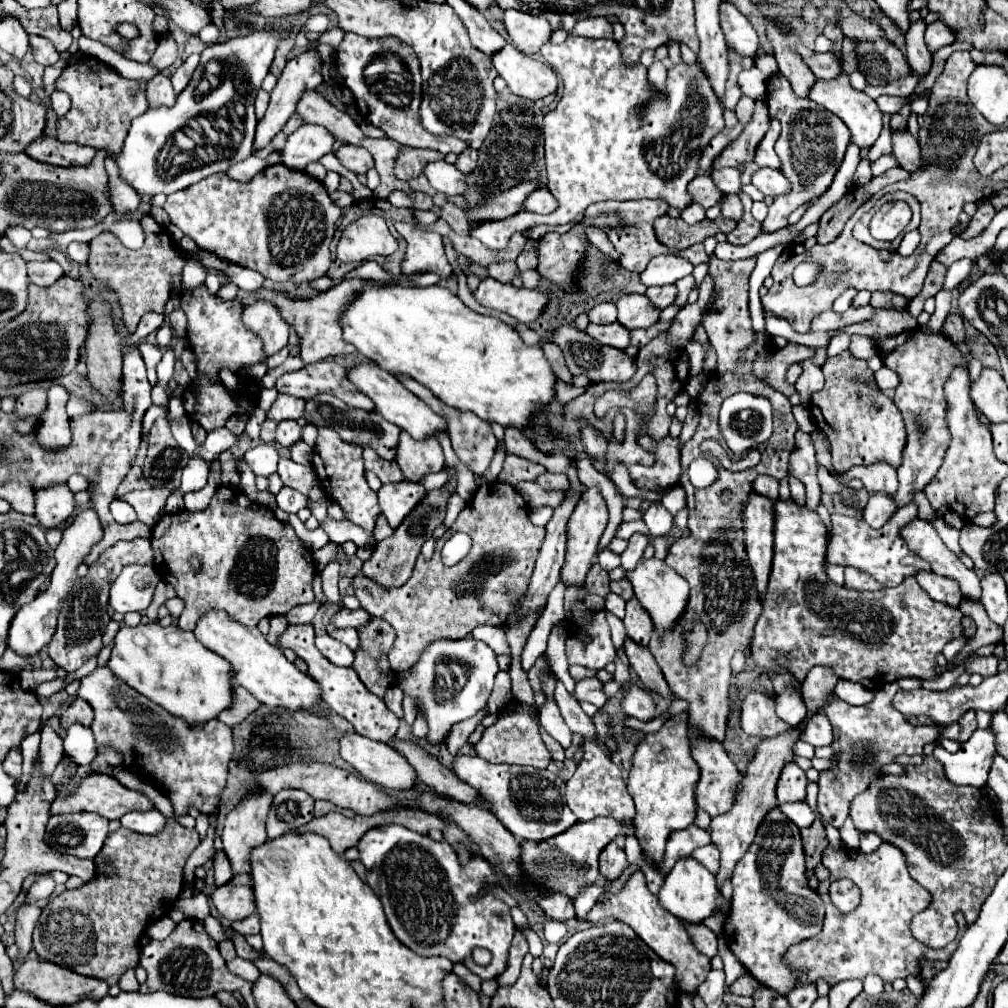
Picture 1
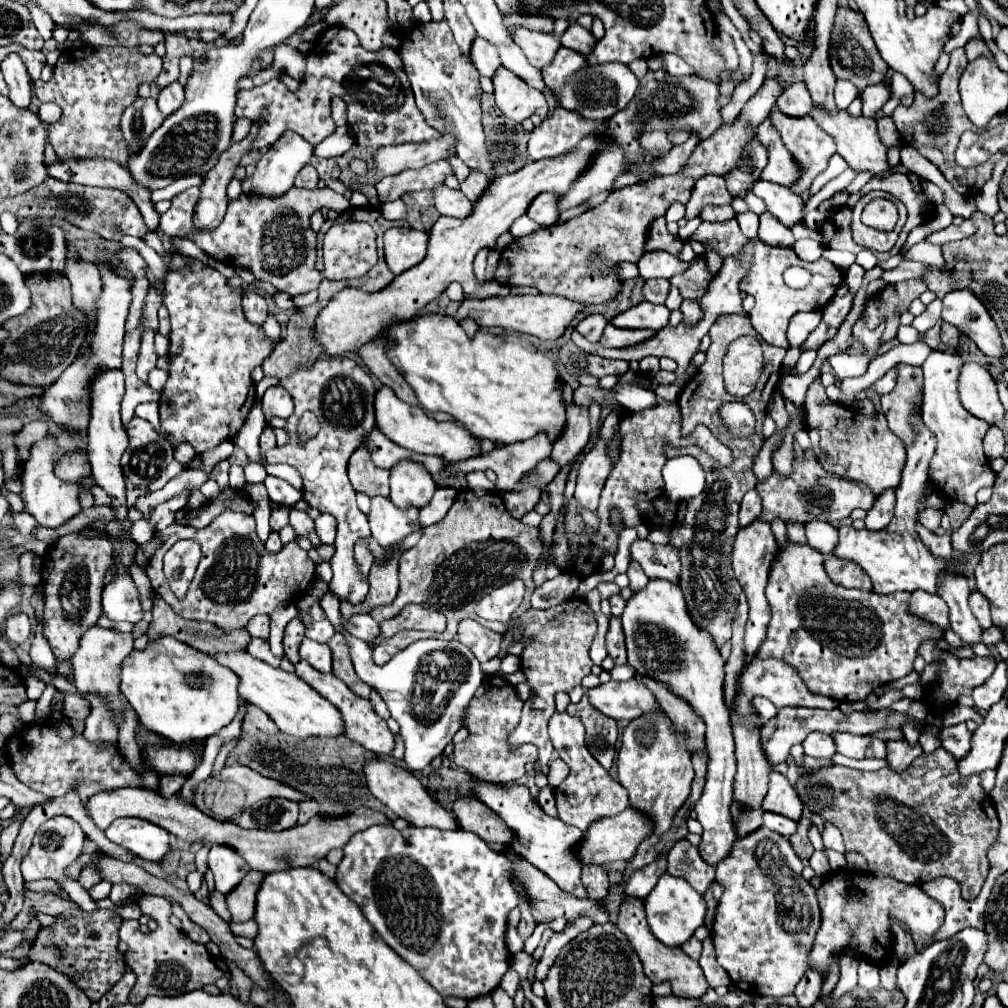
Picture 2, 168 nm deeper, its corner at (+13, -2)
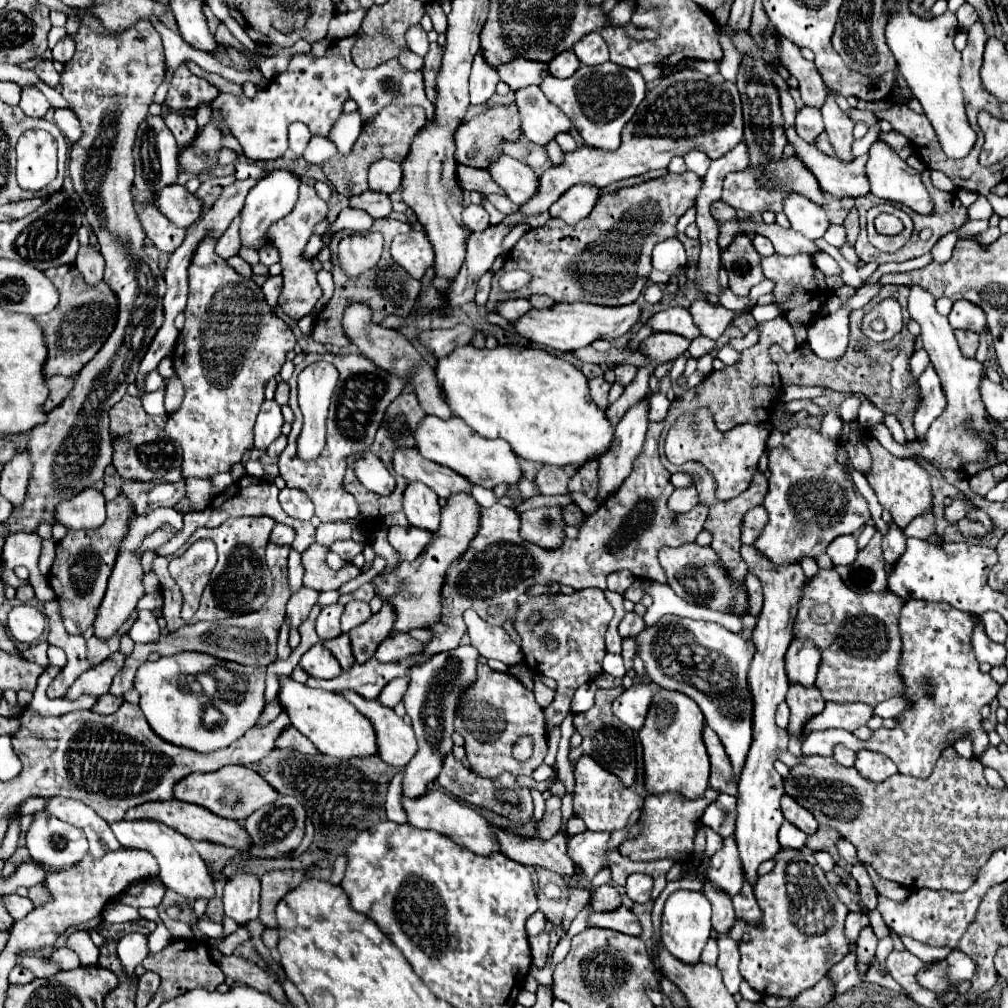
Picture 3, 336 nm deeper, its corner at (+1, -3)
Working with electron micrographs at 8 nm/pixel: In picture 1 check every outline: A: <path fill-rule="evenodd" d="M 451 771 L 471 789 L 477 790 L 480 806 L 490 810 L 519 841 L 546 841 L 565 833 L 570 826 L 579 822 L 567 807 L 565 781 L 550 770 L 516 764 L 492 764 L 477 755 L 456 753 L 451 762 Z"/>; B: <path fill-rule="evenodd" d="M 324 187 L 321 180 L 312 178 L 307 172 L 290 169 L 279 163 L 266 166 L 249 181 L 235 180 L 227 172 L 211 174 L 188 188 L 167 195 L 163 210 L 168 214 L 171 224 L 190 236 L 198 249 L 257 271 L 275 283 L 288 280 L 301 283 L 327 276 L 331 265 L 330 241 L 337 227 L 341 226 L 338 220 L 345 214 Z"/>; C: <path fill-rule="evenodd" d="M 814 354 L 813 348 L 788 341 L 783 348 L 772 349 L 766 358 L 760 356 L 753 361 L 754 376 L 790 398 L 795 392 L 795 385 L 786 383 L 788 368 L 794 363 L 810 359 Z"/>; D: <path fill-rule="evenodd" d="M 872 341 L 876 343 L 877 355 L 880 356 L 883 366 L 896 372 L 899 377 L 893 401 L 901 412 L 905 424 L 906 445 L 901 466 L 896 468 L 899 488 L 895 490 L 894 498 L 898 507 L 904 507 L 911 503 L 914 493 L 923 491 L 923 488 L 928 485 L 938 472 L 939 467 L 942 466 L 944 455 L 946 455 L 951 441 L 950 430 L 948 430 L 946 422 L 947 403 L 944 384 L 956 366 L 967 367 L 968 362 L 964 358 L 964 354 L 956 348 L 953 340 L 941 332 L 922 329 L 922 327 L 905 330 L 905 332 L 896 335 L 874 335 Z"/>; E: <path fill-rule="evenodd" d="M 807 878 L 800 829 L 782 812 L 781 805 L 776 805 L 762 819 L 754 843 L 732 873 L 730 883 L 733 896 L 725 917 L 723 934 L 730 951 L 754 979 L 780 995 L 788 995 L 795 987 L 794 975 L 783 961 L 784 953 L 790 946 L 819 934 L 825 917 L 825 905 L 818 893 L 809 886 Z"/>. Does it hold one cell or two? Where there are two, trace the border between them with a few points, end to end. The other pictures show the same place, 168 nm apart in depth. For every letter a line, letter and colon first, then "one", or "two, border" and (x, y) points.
A: one
B: one
C: one
D: one
E: one

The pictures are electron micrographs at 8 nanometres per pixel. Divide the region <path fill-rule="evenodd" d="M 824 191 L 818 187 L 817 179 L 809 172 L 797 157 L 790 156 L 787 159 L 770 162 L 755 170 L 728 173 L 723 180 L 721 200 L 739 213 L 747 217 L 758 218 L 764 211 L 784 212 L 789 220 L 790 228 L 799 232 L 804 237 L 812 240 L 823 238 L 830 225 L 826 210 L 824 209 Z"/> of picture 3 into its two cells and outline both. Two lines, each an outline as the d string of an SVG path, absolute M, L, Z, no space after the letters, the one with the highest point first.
M794 156L770 162L755 170L746 168L743 171L728 173L723 180L721 200L741 214L743 211L749 213L749 215L745 215L749 218L758 218L764 211L772 211L774 214L782 212L784 197L791 191L803 194L817 205L824 206L826 202L824 191L818 187L815 176Z
M789 192L783 201L783 210L790 228L812 240L823 238L830 225L824 206L817 205L808 197L797 192Z

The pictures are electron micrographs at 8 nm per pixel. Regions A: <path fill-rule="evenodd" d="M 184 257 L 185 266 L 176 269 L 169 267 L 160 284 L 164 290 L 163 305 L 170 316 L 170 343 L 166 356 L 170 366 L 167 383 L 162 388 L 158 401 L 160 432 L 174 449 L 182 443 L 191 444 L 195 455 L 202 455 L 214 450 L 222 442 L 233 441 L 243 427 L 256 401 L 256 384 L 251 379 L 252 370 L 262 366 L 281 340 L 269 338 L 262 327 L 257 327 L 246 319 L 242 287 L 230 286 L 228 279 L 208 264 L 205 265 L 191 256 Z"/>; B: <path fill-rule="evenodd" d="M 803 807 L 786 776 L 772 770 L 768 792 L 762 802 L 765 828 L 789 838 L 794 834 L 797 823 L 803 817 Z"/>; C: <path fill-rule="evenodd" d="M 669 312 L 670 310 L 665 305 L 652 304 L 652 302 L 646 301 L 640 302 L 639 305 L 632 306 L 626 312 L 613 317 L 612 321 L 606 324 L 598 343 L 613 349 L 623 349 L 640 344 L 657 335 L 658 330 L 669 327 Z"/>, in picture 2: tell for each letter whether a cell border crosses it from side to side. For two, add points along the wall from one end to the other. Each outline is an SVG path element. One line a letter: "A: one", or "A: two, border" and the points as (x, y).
A: one
B: two, border (764, 813), (766, 811), (780, 813), (796, 823)
C: two, border (609, 323), (621, 328), (649, 328), (656, 331)

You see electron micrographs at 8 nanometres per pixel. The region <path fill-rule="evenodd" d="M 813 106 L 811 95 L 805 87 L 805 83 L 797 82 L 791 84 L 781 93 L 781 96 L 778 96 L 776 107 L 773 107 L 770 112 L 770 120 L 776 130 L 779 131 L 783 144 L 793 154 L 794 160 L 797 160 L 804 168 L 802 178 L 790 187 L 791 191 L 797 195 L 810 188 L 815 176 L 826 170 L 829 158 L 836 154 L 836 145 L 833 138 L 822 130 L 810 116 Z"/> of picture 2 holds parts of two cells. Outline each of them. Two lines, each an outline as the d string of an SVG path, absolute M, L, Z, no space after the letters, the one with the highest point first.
M803 82L791 84L776 101L778 110L792 118L809 116L813 106L809 90Z
M773 107L770 112L770 120L776 130L779 131L783 139L783 144L785 144L789 152L793 154L794 160L797 160L797 162L801 164L801 167L804 168L802 178L790 187L794 194L800 195L810 188L815 176L826 170L828 166L827 163L830 160L829 158L836 154L836 145L833 138L822 130L810 115L801 118L792 118L785 116L777 107Z

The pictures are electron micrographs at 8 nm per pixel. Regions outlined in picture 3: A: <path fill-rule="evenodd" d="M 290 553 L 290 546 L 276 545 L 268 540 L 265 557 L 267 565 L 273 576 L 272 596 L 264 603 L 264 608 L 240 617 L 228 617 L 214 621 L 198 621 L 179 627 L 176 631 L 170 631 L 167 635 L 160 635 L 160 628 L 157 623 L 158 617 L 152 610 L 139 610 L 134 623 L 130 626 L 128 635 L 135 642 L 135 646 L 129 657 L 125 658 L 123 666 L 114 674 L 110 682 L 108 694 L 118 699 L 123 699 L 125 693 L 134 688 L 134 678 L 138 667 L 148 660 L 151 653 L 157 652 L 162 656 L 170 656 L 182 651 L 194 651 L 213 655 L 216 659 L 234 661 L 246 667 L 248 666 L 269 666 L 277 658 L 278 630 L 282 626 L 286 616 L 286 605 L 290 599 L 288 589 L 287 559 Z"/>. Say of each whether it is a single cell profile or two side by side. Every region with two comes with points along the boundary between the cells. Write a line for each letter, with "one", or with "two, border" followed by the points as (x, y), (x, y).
A: two, border (160, 635), (154, 641), (135, 644)

